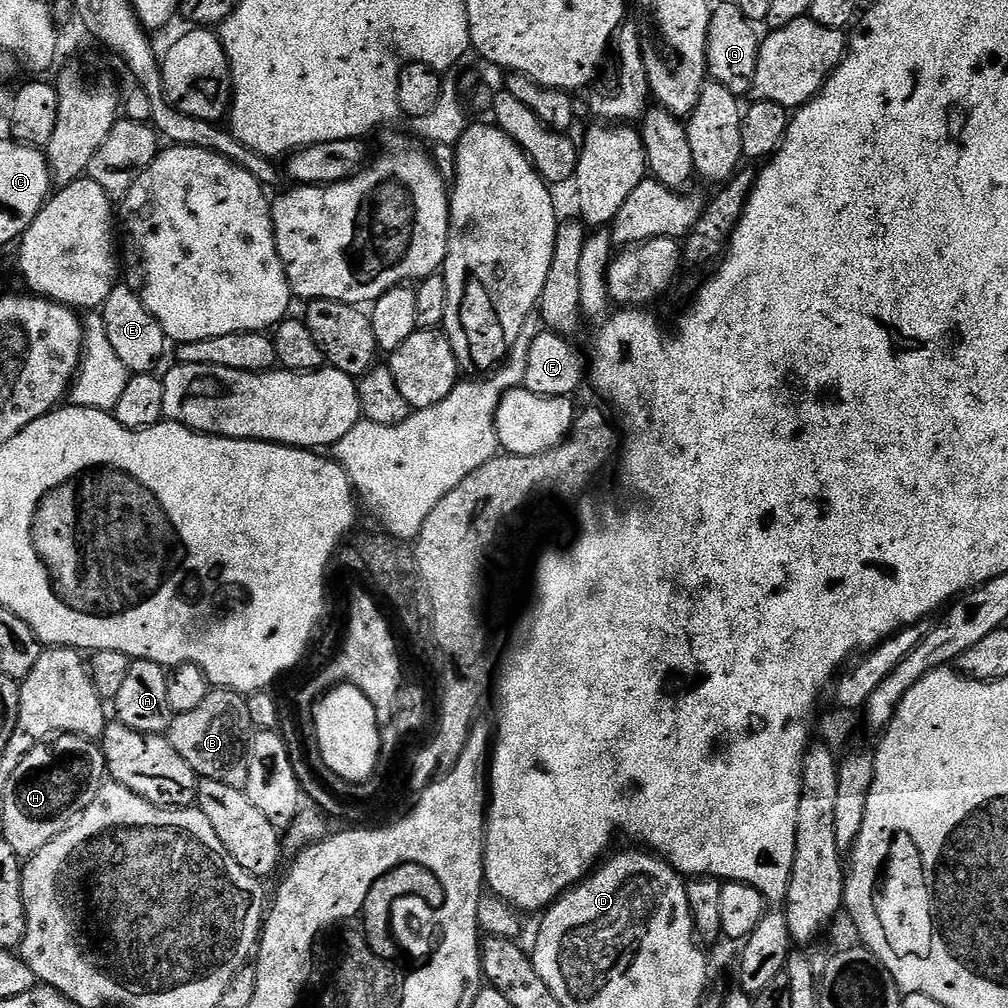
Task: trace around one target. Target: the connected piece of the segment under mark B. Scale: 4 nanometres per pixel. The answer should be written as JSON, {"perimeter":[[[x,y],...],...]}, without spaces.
{"perimeter":[[[213,687],[194,710],[175,713],[166,733],[169,742],[186,758],[197,777],[247,789],[248,747],[254,735],[248,701],[230,688]]]}

